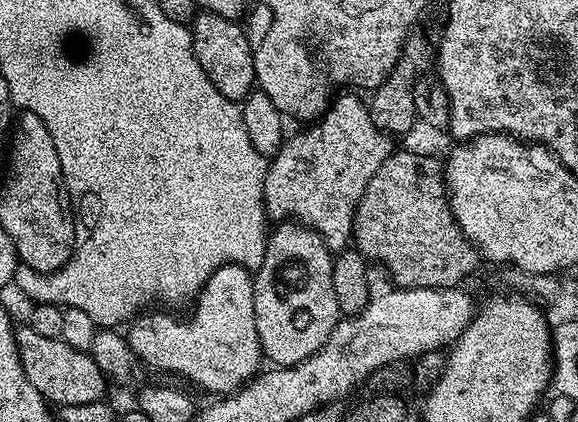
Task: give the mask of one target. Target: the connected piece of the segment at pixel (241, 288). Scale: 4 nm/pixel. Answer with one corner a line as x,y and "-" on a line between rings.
223,265
223,267
204,284
199,297
195,298
196,310
187,321
184,317
175,317
172,311
148,311
137,316
131,322
132,330
126,333
128,343
136,352
137,358
145,366
161,369
164,373
177,373
196,385
201,385
212,395
227,395
248,384
258,372
256,364
262,361
258,331
254,327
254,291
253,274
240,265

